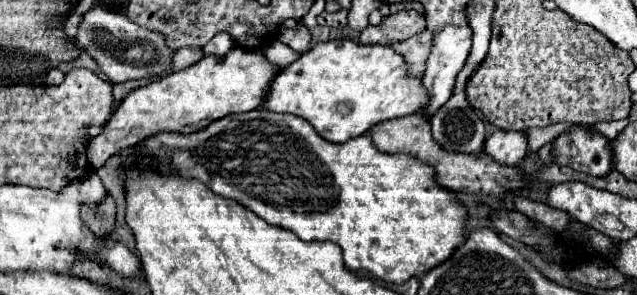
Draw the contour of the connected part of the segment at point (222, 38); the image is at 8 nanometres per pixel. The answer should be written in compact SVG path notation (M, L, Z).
M221 32L217 34L213 40L209 40L205 46L203 46L203 54L215 54L215 56L225 56L229 50L233 48L233 42L231 42L231 36Z

